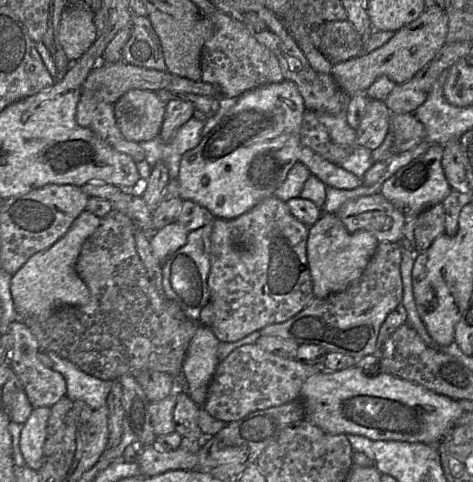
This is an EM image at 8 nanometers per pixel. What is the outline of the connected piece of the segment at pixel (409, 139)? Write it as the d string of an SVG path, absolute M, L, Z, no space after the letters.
M414 113L391 114L390 124L397 152L411 149L424 138L424 126Z

